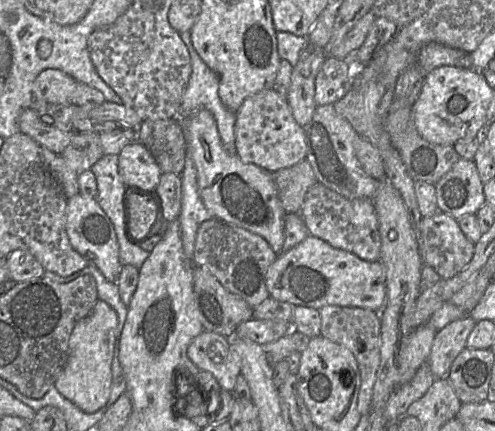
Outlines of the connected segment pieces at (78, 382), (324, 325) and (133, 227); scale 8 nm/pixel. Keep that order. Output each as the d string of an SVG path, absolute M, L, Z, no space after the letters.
M98 299L92 311L76 324L70 336L68 358L54 385L63 397L86 413L93 413L108 402L117 325L115 310Z
M327 305L319 309L322 337L348 348L356 358L361 377L358 394L358 410L361 415L368 414L371 408L373 388L380 365L381 314L366 308Z
M128 192L125 196L126 226L129 235L137 239L146 236L156 219L155 205L147 194Z

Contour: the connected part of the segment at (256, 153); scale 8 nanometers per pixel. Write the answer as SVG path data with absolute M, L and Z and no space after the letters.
M274 88L247 97L235 112L235 118L236 154L243 162L274 173L306 160L303 128L295 121L286 97Z

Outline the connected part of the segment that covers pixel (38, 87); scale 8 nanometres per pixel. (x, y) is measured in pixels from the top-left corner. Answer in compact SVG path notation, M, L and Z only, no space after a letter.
M46 69L35 79L33 96L49 104L70 105L77 81L58 69Z

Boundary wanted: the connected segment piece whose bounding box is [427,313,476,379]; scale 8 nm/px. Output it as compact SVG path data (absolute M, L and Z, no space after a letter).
M468 313L437 331L427 360L436 379L447 378L453 361L467 347L468 336L475 324Z

